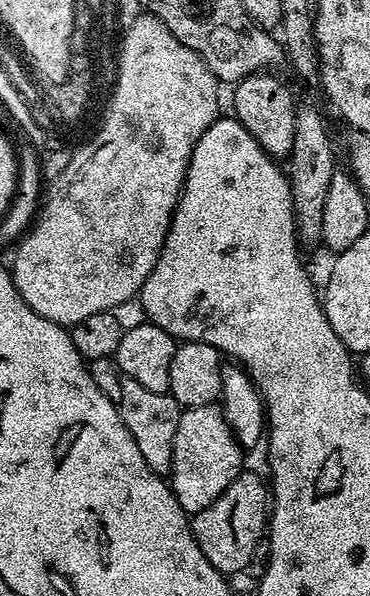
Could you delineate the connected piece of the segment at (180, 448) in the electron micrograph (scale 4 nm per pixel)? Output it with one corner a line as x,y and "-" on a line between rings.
217,403
182,408
180,422
176,426
176,442
172,446
172,466
168,477
176,502
180,502
188,514
204,510
204,506
212,506
212,502
216,502
216,498
220,498
220,494
232,486
232,478
244,471
242,456
244,450
236,442

